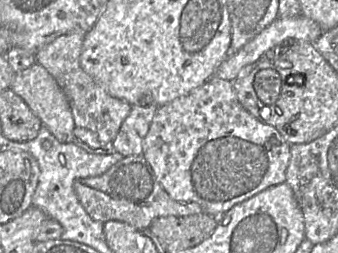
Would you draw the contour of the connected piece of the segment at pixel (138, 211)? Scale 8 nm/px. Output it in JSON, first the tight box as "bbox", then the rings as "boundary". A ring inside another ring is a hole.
{"bbox":[73,155,203,232],"boundary":[[[142,155],[123,157],[100,176],[76,180],[73,189],[80,204],[93,220],[102,223],[111,220],[124,222],[139,232],[149,228],[151,222],[160,217],[188,216],[203,212],[197,203],[173,200],[162,188]]]}

